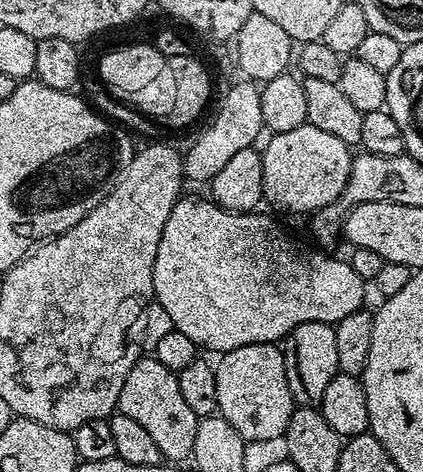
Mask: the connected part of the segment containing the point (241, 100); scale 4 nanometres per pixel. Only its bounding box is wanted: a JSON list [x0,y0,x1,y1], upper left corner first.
[183,83,264,182]

